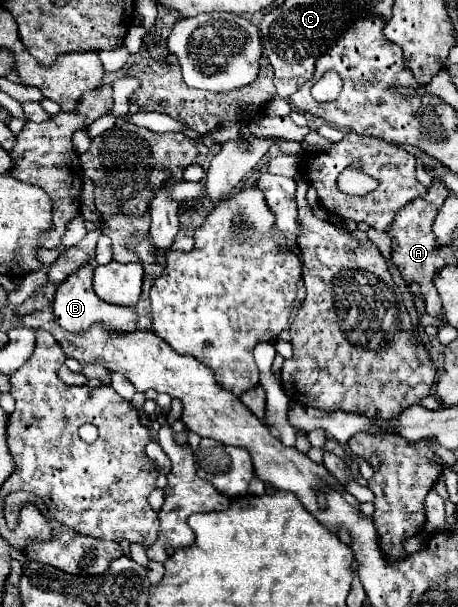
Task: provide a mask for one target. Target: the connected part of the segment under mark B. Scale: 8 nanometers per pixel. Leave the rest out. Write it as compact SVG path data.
M83 265L83 269L79 269L79 273L67 277L67 281L63 281L57 287L57 295L55 295L55 303L53 303L53 315L55 321L67 329L69 333L85 333L89 327L101 323L107 331L111 333L133 333L137 329L137 311L135 307L113 307L105 301L101 301L95 291L93 291L93 265Z

